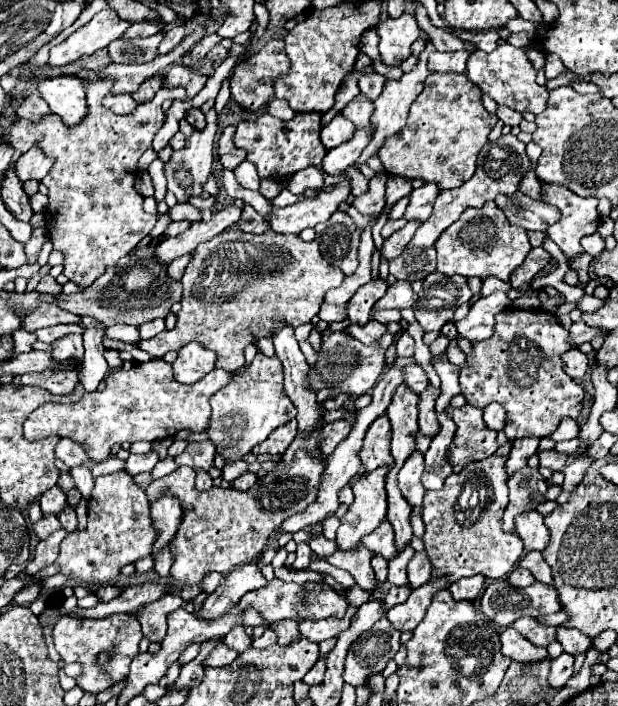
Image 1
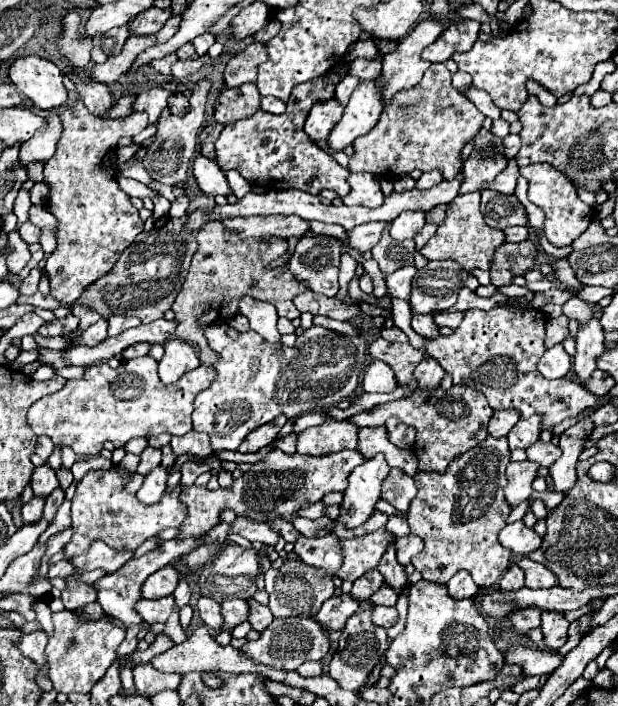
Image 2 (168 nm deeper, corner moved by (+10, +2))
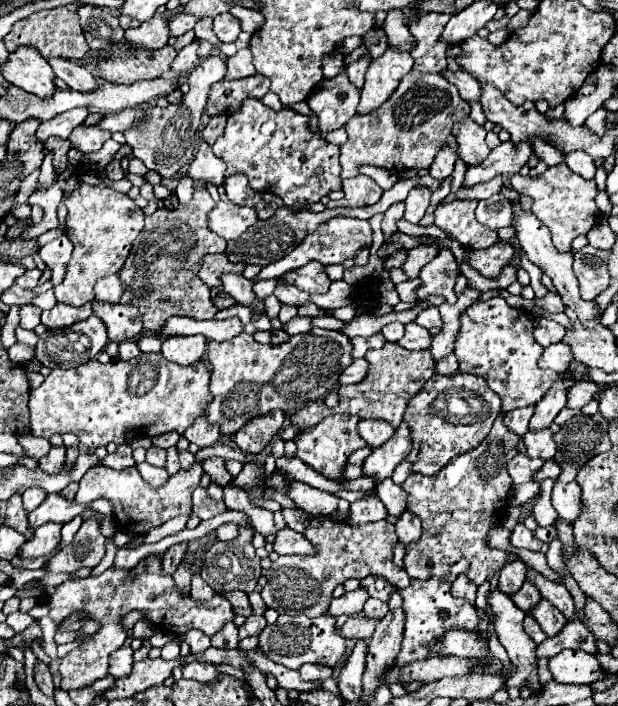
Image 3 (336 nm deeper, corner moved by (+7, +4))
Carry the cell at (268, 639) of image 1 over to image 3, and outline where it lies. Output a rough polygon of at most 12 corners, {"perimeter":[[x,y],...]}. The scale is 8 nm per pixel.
{"perimeter":[[252,615],[240,627],[242,639],[258,635],[266,625],[263,615]]}

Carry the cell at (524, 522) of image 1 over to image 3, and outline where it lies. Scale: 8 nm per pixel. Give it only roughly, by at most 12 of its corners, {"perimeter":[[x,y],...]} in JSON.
{"perimeter":[[518,523],[512,529],[510,543],[518,549],[540,551],[542,541]]}

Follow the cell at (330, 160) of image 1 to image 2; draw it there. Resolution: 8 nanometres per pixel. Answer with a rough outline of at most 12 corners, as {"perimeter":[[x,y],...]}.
{"perimeter":[[361,81],[331,129],[343,151],[369,133],[383,111],[381,81]]}

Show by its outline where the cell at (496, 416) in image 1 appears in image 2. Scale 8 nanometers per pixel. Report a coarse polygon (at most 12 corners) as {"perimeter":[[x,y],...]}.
{"perimeter":[[517,409],[495,411],[489,435],[505,437],[521,419]]}

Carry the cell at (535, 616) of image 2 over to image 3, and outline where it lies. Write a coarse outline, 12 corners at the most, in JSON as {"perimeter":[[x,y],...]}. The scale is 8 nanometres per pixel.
{"perimeter":[[526,581],[512,595],[512,601],[524,613],[540,603],[538,589]]}

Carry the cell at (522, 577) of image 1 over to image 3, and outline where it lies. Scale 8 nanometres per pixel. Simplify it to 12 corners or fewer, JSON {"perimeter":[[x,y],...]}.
{"perimeter":[[516,559],[502,567],[498,589],[514,595],[526,581],[526,567]]}

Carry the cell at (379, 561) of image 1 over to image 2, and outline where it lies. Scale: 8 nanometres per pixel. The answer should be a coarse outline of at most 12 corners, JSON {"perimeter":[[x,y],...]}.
{"perimeter":[[375,569],[353,583],[351,595],[367,601],[381,585],[383,577]]}

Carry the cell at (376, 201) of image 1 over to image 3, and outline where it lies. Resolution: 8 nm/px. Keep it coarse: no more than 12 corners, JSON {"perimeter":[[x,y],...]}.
{"perimeter":[[368,175],[344,179],[327,208],[374,205],[384,193]]}

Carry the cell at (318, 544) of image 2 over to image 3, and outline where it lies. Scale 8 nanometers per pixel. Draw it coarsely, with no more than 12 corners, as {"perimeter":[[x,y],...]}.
{"perimeter":[[282,529],[276,535],[278,555],[314,555],[316,547],[302,533]]}

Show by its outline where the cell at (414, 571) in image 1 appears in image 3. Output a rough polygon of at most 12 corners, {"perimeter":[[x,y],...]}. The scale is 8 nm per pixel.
{"perimeter":[[404,511],[396,521],[396,535],[402,545],[422,537],[420,519]]}

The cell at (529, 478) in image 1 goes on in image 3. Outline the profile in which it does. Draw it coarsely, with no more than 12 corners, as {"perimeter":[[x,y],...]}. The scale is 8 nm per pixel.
{"perimeter":[[518,453],[508,463],[514,485],[532,481],[544,459]]}

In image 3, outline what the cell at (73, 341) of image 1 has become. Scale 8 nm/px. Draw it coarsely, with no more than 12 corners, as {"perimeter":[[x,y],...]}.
{"perimeter":[[58,303],[42,311],[48,329],[68,327],[92,315],[92,305],[68,307]]}

